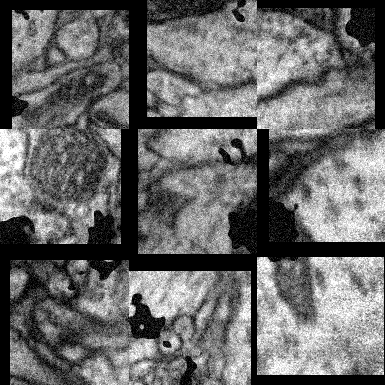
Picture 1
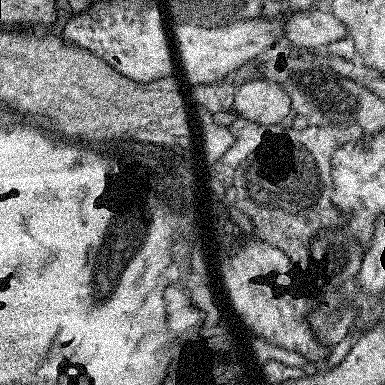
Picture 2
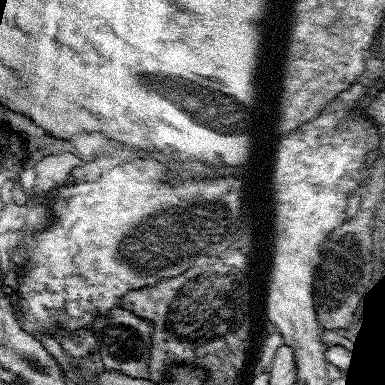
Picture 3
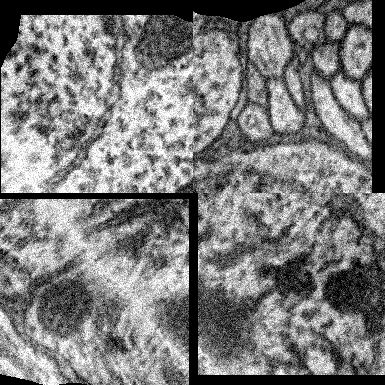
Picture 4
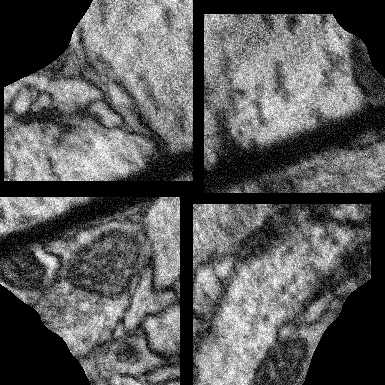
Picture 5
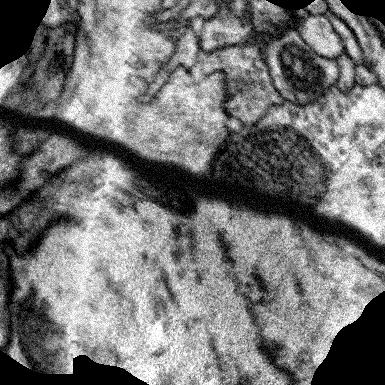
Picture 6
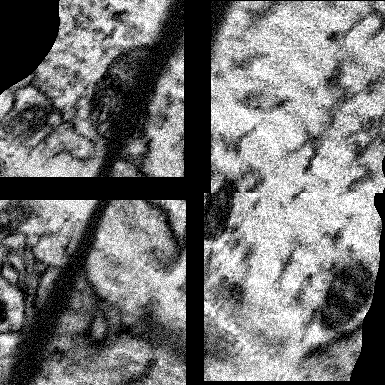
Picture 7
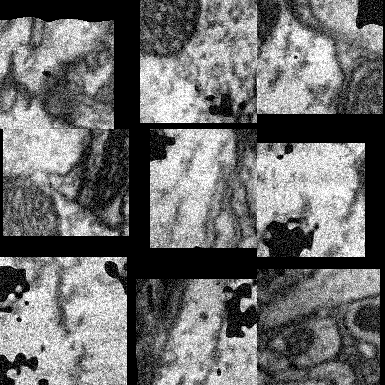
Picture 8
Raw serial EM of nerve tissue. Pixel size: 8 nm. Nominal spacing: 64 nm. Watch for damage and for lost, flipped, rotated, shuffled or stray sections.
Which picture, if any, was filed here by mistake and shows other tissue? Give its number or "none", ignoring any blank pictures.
4

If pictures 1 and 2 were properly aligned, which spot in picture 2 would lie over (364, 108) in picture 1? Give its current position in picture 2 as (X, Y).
(28, 95)

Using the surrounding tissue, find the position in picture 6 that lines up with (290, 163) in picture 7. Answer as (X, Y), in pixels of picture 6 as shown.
(185, 283)

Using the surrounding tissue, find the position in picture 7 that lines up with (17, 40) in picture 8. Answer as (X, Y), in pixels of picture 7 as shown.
(146, 369)

